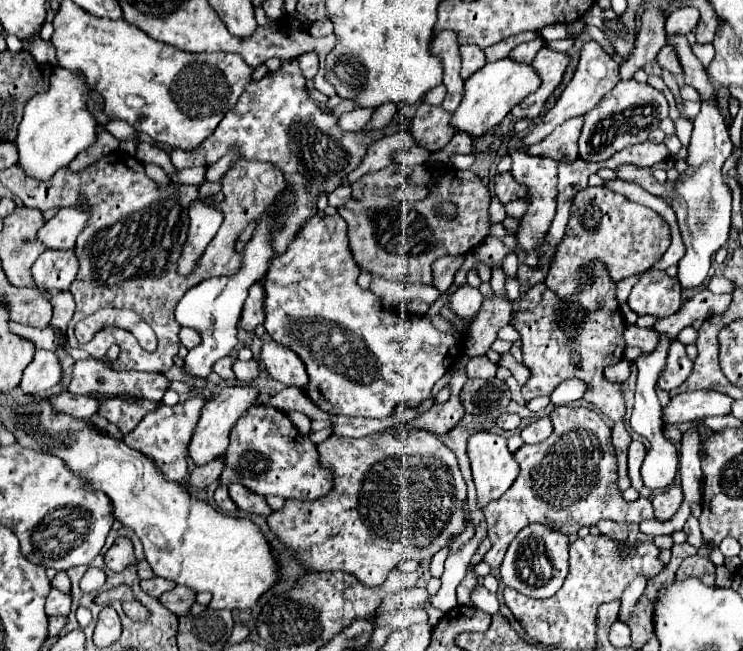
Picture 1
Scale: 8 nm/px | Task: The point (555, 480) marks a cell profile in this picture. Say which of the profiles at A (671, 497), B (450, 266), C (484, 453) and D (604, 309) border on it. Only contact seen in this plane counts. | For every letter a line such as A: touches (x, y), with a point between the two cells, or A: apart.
A: touches (652, 507)
B: apart
C: touches (510, 485)
D: touches (611, 440)

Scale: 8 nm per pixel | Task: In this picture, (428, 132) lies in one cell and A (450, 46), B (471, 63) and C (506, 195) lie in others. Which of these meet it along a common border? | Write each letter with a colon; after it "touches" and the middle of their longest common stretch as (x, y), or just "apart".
A: touches (446, 109)
B: apart
C: apart

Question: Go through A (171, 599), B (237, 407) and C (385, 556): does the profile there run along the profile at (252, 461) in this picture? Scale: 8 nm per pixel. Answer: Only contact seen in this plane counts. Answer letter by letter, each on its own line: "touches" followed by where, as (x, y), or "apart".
A: apart
B: touches (233, 426)
C: touches (322, 468)

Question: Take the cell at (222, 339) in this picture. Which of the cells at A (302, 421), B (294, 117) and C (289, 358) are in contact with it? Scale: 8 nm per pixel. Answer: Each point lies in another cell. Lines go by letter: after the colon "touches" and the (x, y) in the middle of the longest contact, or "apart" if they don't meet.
A: apart
B: touches (269, 234)
C: apart

